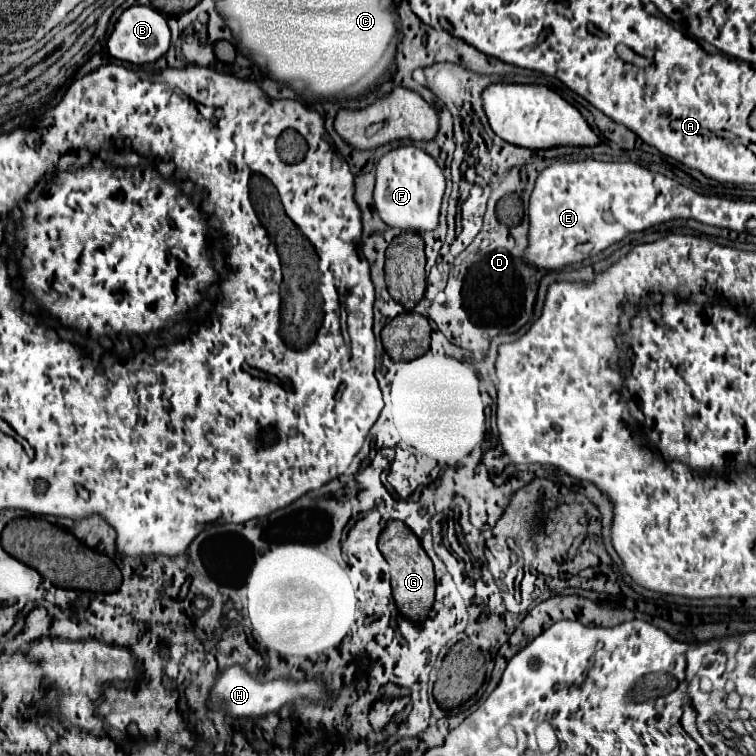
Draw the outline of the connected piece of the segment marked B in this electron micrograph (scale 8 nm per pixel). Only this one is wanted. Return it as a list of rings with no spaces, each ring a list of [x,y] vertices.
[[[140,4],[130,6],[122,12],[122,16],[118,18],[118,22],[108,38],[110,56],[132,62],[132,64],[154,62],[162,54],[166,54],[168,46],[170,46],[170,28],[166,24],[166,18],[158,10],[154,10],[150,6],[140,6]]]

